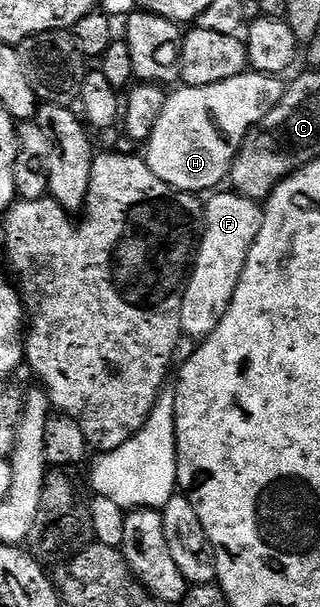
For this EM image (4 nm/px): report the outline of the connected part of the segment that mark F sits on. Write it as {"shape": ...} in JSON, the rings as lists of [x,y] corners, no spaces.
{"shape":[[[231,190],[217,191],[207,200],[202,208],[202,231],[198,236],[196,259],[180,307],[180,330],[188,338],[203,338],[218,330],[218,322],[222,322],[226,310],[230,310],[246,258],[264,221],[264,209],[257,201],[237,196]]]}

